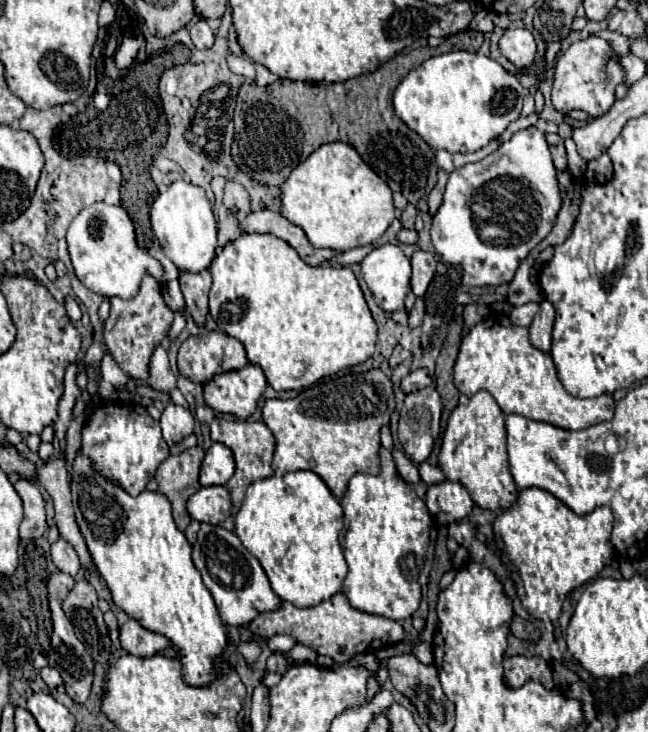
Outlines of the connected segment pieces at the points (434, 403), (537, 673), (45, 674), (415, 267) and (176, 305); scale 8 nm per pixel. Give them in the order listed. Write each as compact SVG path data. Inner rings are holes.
M434 387L406 393L404 397L398 421L398 439L414 463L426 461L434 447L432 419L440 419L440 409L442 401Z
M522 655L506 657L504 677L512 689L518 689L528 681L538 681L546 689L556 689L552 679L552 669L542 657L522 657Z
M44 667L44 669L40 671L40 675L42 675L44 683L46 683L50 689L54 689L54 687L58 687L58 685L62 683L62 677L60 677L58 669L54 669L54 667Z
M416 249L414 255L412 255L412 279L410 279L410 285L412 285L412 293L416 297L422 297L436 273L436 257L432 253L426 253L422 249Z
M178 280L171 281L165 286L163 297L165 303L173 312L184 310L185 302Z

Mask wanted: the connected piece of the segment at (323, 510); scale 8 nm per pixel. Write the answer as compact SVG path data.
M292 471L282 477L272 475L268 479L252 483L246 489L246 497L234 519L234 533L244 543L244 547L260 561L274 593L282 601L292 603L294 607L314 607L342 591L348 567L338 543L340 531L342 531L340 501L330 493L328 485L314 471Z

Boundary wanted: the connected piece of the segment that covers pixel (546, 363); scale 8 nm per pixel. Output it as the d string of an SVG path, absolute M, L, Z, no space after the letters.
M490 315L468 331L462 339L454 365L454 385L466 397L480 389L492 393L500 409L510 415L522 415L532 421L544 421L562 429L586 429L598 421L610 421L614 415L614 399L600 395L592 399L572 397L560 383L556 367L548 353L532 347L526 327L516 327L504 315Z

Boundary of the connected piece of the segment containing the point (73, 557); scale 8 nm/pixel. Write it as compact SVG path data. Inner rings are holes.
M62 537L52 545L50 553L52 553L54 565L56 565L60 571L64 571L64 573L68 573L68 575L72 575L72 577L80 571L80 559L78 559L74 547L72 547L70 543L66 543Z

